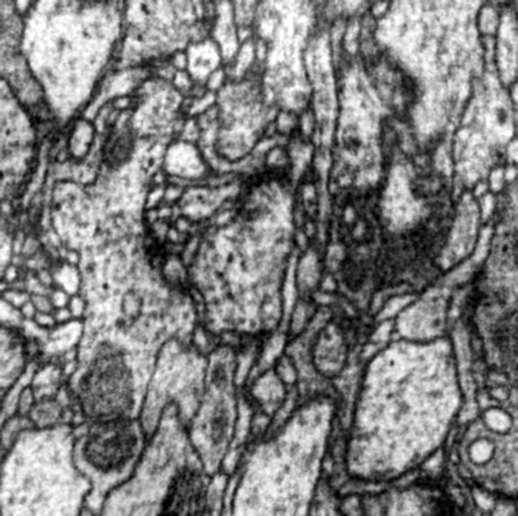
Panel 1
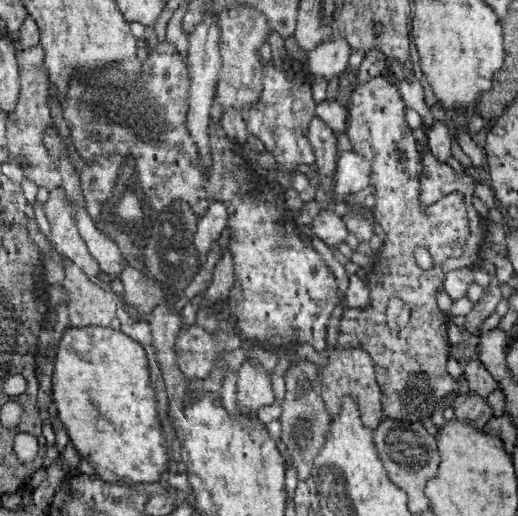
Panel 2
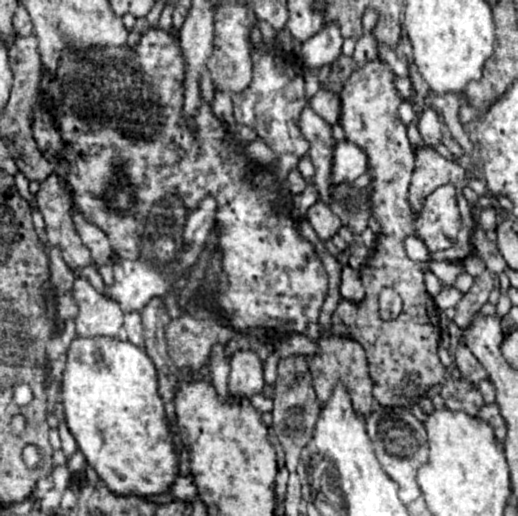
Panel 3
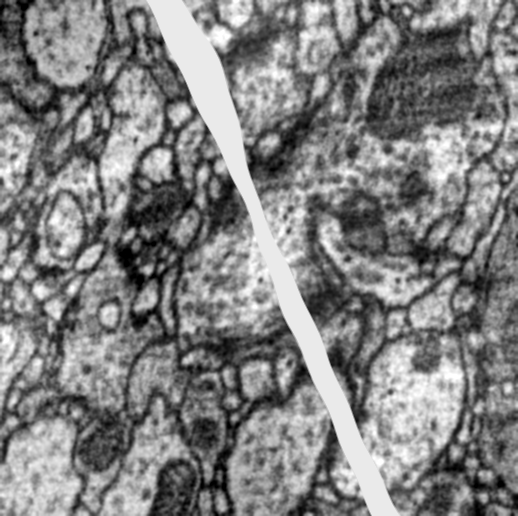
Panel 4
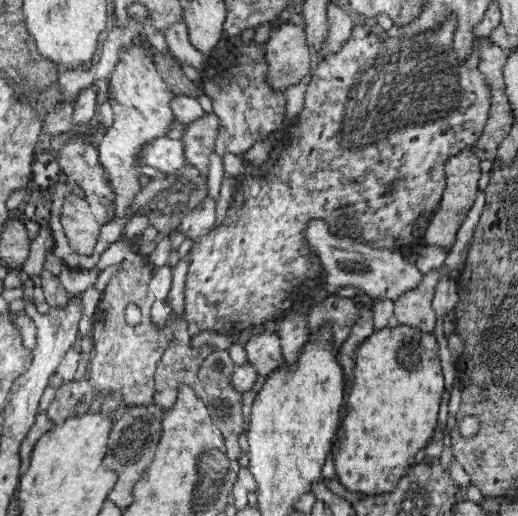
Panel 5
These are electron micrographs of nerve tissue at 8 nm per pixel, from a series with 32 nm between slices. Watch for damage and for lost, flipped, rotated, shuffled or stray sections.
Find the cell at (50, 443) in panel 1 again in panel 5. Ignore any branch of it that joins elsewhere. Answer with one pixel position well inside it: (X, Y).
(61, 493)

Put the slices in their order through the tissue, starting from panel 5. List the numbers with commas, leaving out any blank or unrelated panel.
5, 4, 3, 2, 1

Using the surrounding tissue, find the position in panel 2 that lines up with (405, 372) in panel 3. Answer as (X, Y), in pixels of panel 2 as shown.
(413, 382)

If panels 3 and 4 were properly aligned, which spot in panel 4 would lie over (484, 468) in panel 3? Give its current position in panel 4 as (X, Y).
(15, 478)

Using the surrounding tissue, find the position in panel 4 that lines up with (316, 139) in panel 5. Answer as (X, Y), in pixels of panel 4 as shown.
(341, 124)

